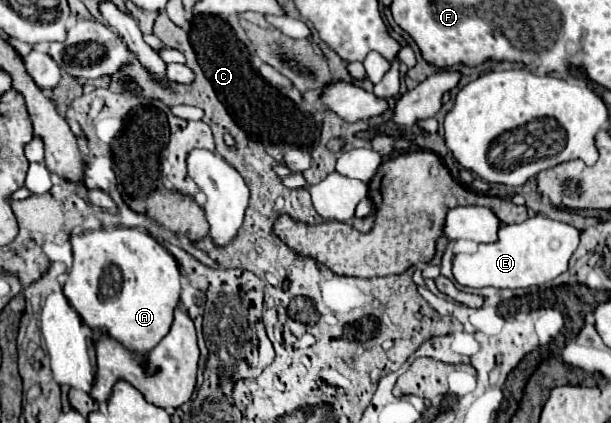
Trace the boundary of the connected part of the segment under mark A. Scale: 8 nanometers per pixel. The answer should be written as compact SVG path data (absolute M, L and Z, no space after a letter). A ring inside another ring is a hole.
M115 227L113 231L87 231L81 235L73 235L71 245L73 267L69 269L69 279L63 285L67 301L93 333L109 333L113 339L123 343L129 353L141 355L143 365L147 365L149 351L169 333L169 327L173 323L173 311L179 303L181 273L175 257L165 251L151 233L139 231L135 227ZM111 269L119 271L119 281L113 281Z

